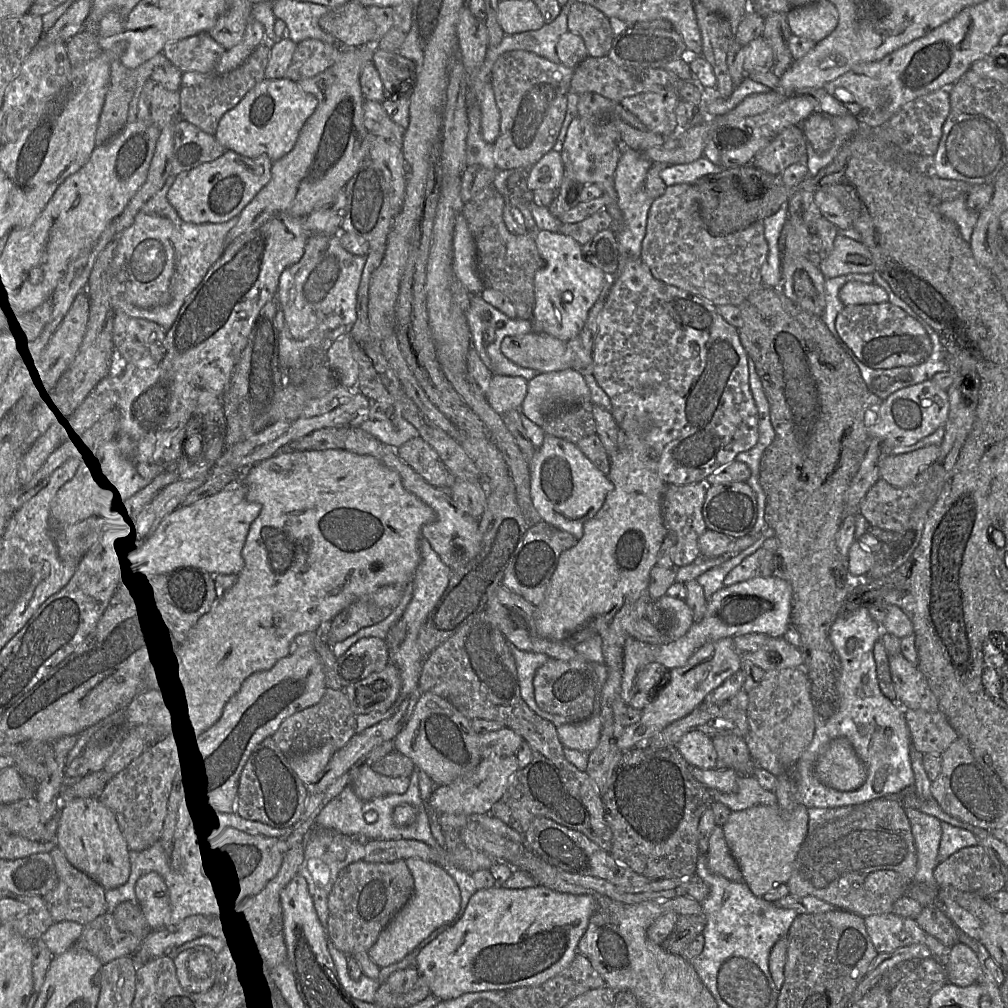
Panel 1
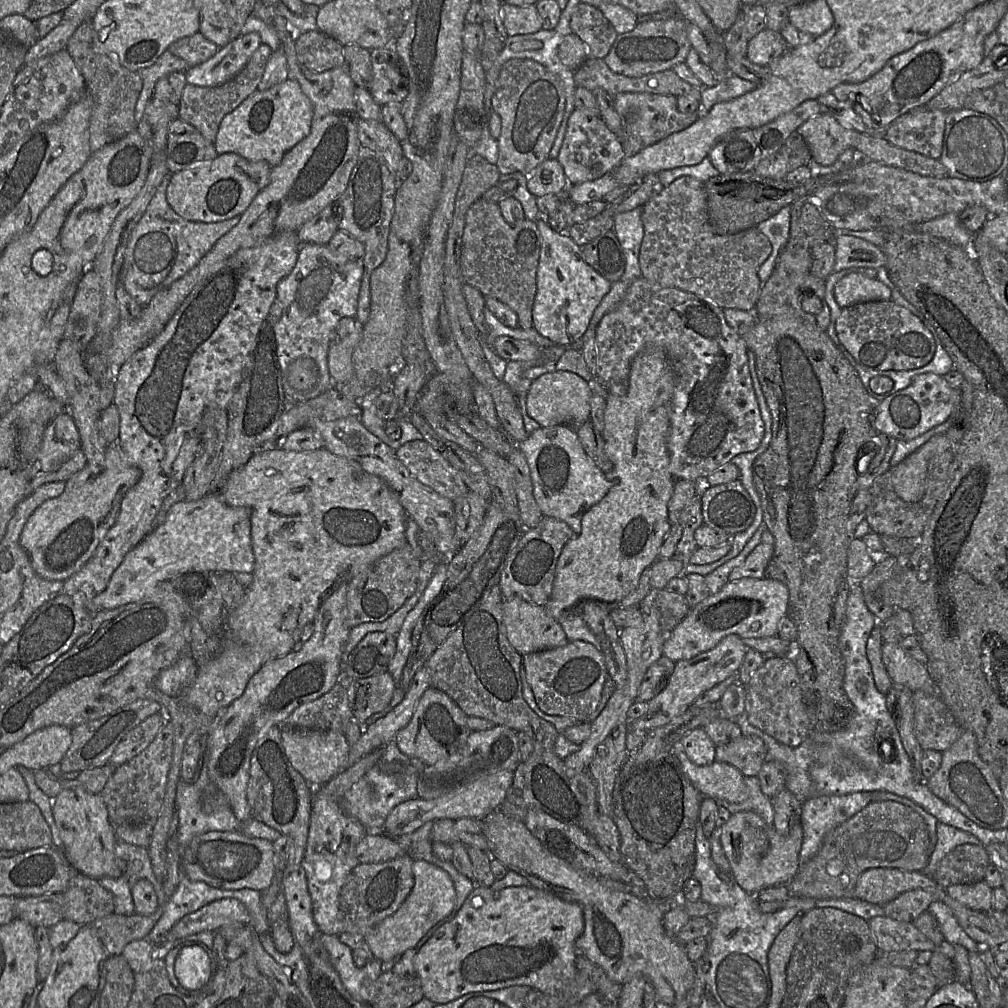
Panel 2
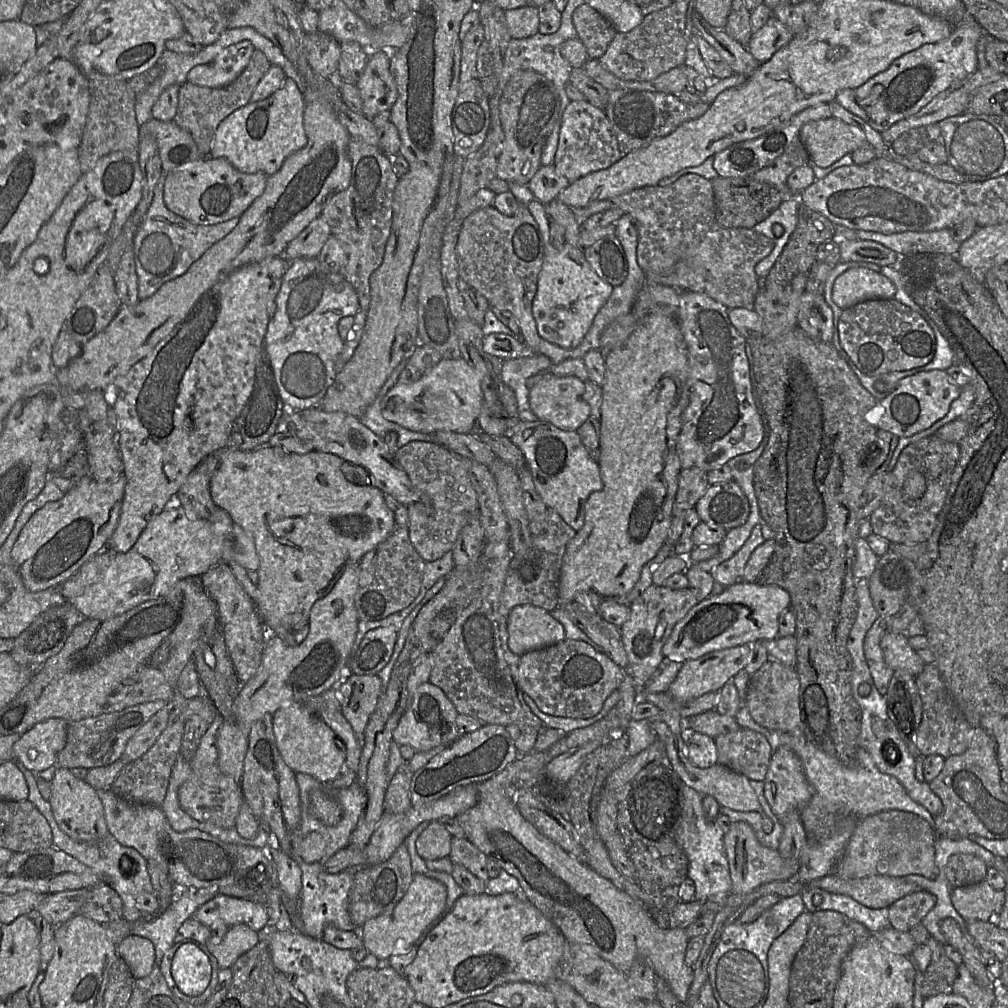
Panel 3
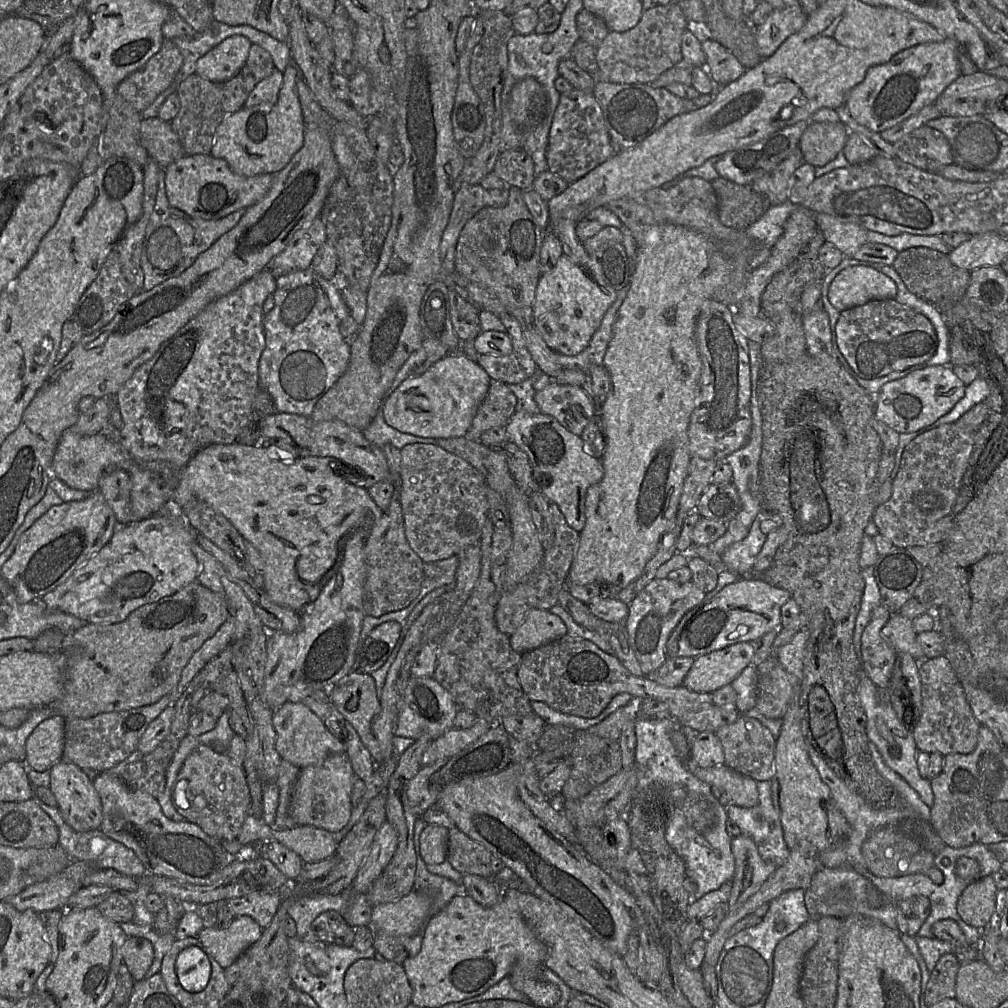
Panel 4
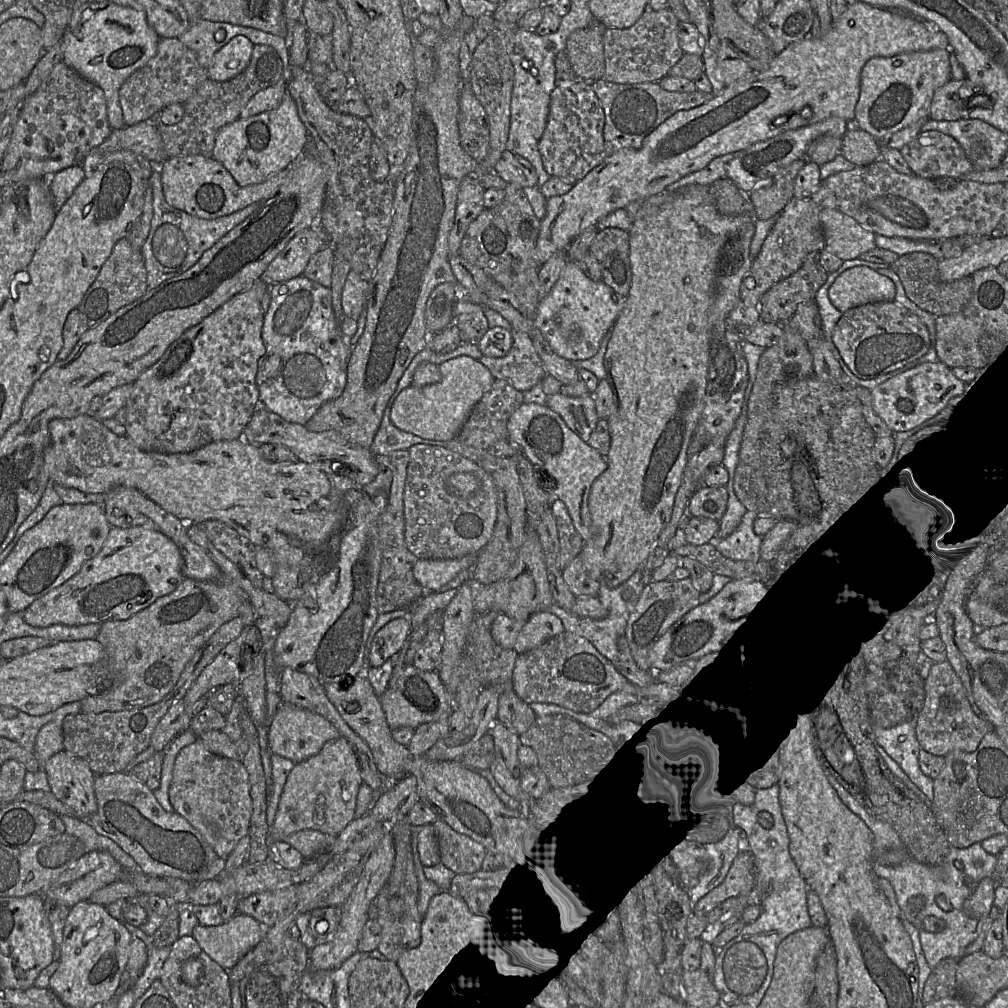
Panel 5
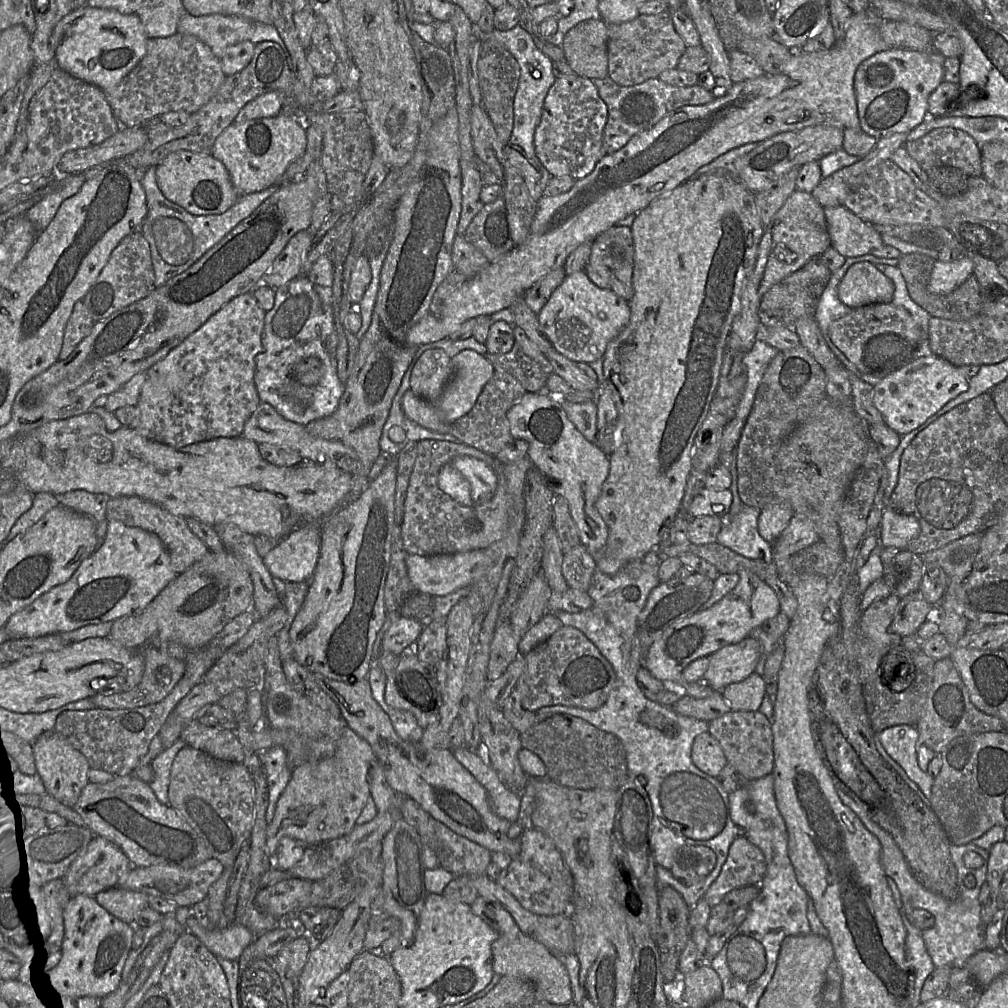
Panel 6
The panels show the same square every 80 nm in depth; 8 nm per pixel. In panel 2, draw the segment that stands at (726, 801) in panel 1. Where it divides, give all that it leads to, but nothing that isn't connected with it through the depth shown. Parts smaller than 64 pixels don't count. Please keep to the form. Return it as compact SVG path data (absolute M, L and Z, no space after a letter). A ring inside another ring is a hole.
M744 777L744 782L749 790L747 800L742 803L732 804L726 801L716 801L725 807L730 814L742 811L752 811L757 813L767 825L773 826L774 812L772 799L765 796L760 788L760 781L757 777Z

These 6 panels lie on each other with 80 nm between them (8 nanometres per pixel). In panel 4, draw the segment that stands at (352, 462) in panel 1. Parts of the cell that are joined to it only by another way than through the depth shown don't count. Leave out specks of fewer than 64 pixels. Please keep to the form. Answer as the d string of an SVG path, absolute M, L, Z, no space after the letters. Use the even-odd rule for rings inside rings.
M237 442L225 444L212 444L195 454L187 465L180 471L178 484L173 491L171 500L167 503L166 512L181 512L181 509L193 500L199 500L207 504L217 513L227 518L230 523L247 541L251 542L259 551L263 561L263 569L260 572L264 577L263 589L274 603L288 607L298 614L302 613L307 605L314 603L324 585L336 573L341 561L344 538L356 529L370 529L383 516L381 510L370 497L366 488L350 484L344 478L334 473L334 466L343 463L332 457L304 457L291 461L281 461L275 458L265 445L243 445Z

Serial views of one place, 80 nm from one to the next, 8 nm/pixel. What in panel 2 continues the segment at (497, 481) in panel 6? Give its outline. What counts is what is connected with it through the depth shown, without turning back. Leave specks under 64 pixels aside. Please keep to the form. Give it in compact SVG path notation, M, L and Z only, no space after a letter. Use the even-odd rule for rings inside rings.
M425 440L404 444L396 456L420 483L445 498L454 501L469 491L459 471Z

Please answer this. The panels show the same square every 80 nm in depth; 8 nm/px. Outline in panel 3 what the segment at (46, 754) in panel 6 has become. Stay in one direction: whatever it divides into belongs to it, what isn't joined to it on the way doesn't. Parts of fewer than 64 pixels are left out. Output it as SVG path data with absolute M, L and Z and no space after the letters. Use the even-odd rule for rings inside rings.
M57 767L51 781L50 804L58 827L77 842L97 843L110 835L107 828L104 808L97 791L84 779L76 777L70 769Z

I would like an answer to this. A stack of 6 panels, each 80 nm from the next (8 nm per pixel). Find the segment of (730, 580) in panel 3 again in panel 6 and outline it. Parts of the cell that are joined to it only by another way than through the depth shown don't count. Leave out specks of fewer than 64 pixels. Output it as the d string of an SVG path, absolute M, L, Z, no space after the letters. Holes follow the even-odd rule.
M744 505L737 514L721 518L722 527L716 543L747 559L772 563L773 544L759 534L759 516L759 509Z

